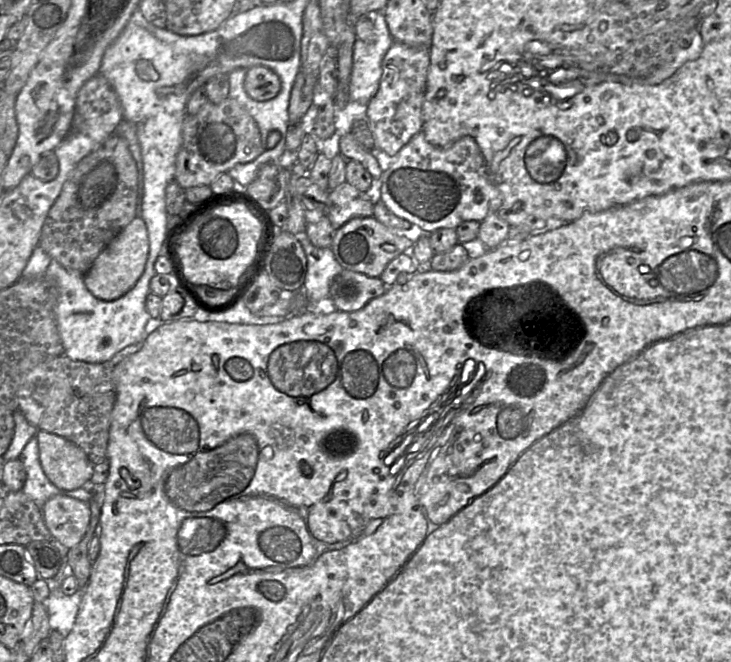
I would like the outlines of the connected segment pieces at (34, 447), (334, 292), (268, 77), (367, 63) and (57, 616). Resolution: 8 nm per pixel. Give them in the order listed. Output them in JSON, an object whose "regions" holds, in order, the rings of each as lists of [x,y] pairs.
{"regions":[[[[34,436],[24,447],[19,458],[26,471],[26,480],[22,488],[31,500],[40,508],[48,499],[57,495],[72,497],[89,503],[92,492],[88,487],[81,487],[75,490],[62,490],[57,488],[45,475],[39,458],[39,446],[37,437]]],[[[343,269],[330,286],[329,300],[337,310],[351,312],[380,297],[386,289],[379,277]]],[[[267,67],[248,68],[244,87],[247,94],[256,101],[268,101],[275,98],[281,90],[279,76]]],[[[382,12],[373,16],[375,40],[364,42],[357,39],[353,46],[349,99],[361,104],[367,104],[377,93],[383,58],[395,41]]],[[[52,587],[49,597],[46,599],[48,610],[48,622],[50,629],[60,632],[66,637],[76,620],[82,601],[84,590],[78,590],[73,595],[66,595],[61,587]]]]}

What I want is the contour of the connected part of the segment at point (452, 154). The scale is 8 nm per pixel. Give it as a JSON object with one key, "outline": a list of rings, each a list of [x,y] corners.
{"outline":[[[422,130],[417,133],[396,155],[394,159],[391,160],[390,167],[382,173],[381,176],[381,192],[380,200],[385,204],[385,206],[396,216],[407,220],[412,225],[418,226],[426,234],[431,234],[434,231],[441,228],[457,228],[461,223],[470,220],[483,221],[490,213],[498,212],[502,208],[502,195],[496,186],[490,181],[487,171],[486,164],[481,152],[481,149],[475,139],[471,136],[463,136],[457,142],[455,142],[449,148],[437,147],[432,145],[425,138],[425,134]]]}

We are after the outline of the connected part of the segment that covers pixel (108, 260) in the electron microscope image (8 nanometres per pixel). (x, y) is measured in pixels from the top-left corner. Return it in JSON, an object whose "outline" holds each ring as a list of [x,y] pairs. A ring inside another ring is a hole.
{"outline":[[[134,218],[100,253],[84,274],[89,292],[103,301],[114,301],[130,291],[143,274],[149,253],[149,237],[143,219]]]}

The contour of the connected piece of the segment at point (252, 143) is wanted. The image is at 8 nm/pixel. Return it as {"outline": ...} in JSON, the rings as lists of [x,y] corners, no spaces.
{"outline":[[[230,97],[218,104],[207,101],[197,114],[184,118],[174,180],[183,189],[210,185],[219,175],[237,164],[254,161],[262,153],[260,130],[242,105]]]}

